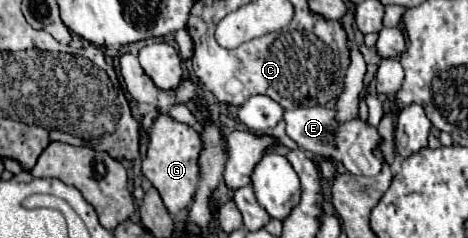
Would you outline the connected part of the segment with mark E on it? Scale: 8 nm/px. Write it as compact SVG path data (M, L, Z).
M297 107L285 111L283 115L287 123L287 135L299 145L299 149L315 155L317 161L331 159L333 163L341 163L353 175L377 175L381 171L381 161L373 153L379 143L377 127L361 121L359 115L349 119L347 123L339 123L335 119L335 109L329 107Z

